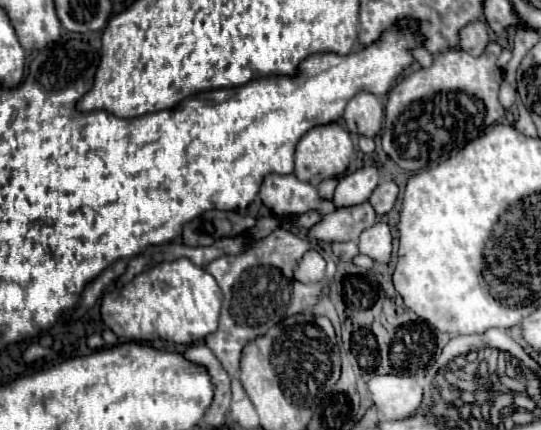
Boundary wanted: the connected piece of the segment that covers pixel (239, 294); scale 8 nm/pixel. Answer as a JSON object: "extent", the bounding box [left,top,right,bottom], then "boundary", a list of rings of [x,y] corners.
{"extent":[206,227,322,375],"boundary":[[[278,227],[266,239],[256,241],[250,251],[242,255],[218,257],[206,267],[206,271],[210,271],[224,295],[218,329],[214,335],[206,337],[206,345],[226,367],[228,375],[238,373],[242,347],[250,339],[264,335],[274,323],[280,323],[284,317],[300,313],[302,309],[312,307],[318,301],[322,289],[320,283],[300,283],[298,279],[294,279],[294,269],[298,267],[298,261],[310,249],[322,251],[322,247],[318,247],[314,241],[300,239],[288,229]]]}

